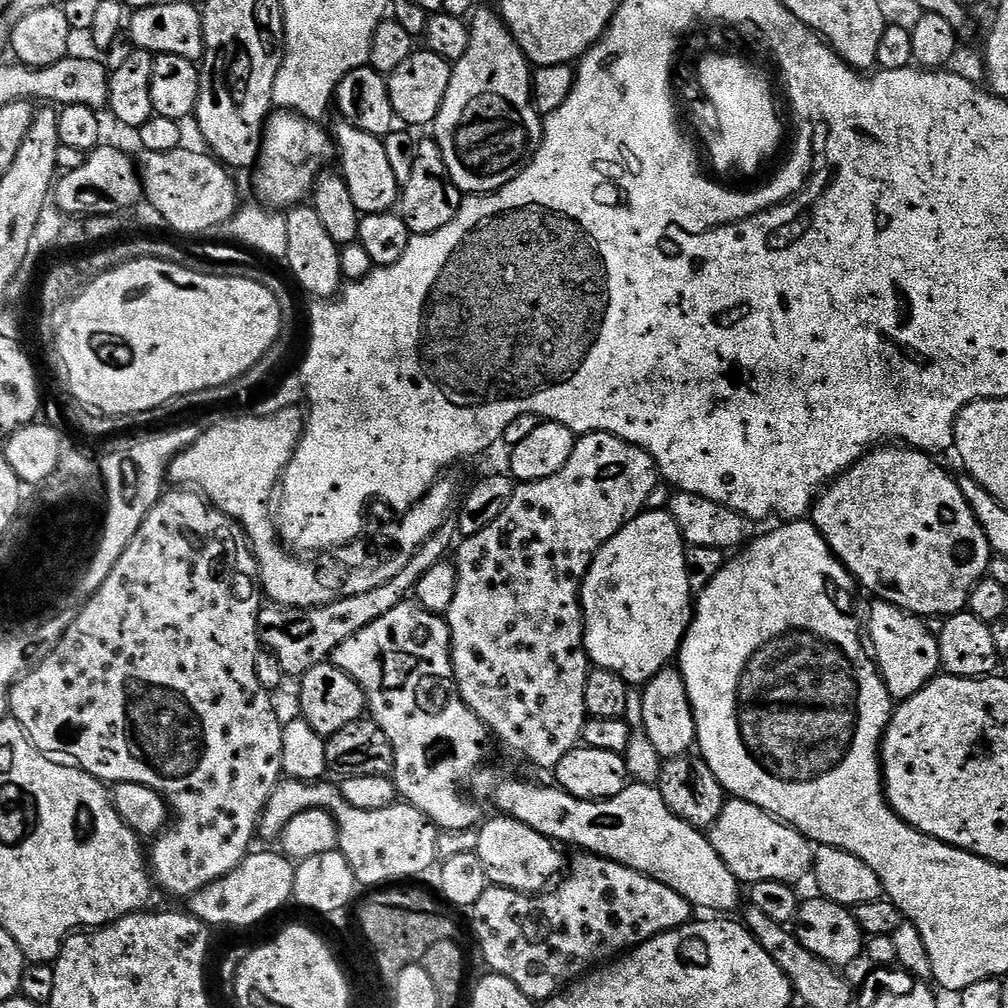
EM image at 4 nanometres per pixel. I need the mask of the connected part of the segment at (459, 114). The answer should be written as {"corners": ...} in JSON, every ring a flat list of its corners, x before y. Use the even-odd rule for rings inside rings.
{"corners":[[477,7,470,16,470,46,466,54,452,64,450,86,436,115,434,139,446,158,448,177,462,194,497,192,506,186,534,158,544,137,544,121,532,103,533,65,513,38,499,11]]}

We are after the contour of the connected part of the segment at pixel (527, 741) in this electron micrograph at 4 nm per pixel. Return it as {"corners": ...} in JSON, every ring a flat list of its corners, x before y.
{"corners":[[585,432,574,446,574,454,566,461,566,466,558,470,558,474,550,474,550,478,542,478,529,484,517,483,512,490,510,502,506,502,506,510,486,526,486,530,478,530,478,534,461,539,454,552,454,563,458,574,458,586,454,594,454,602,450,602,450,610,446,613,448,629,452,635,452,674,456,677,456,685,461,698,474,714,488,727,489,733,496,736,512,752,517,752,524,760,537,764,540,768,554,770,562,758,581,743,580,735,584,729,584,721,588,716,586,710,586,678,590,671,588,651,584,648,584,611,580,609,580,584,584,581,586,570,592,557,622,525,645,511,650,490,658,486,658,473,654,458,646,454,638,446,626,442,617,436,605,432]]}

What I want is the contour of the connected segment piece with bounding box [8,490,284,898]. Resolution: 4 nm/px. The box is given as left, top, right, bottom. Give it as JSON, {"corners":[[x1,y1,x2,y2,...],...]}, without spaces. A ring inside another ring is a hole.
{"corners":[[195,490,165,491,142,526,138,526,138,534,134,534,126,550,122,550,122,556,108,577,95,585,93,592,96,593,85,602,84,609,81,607,77,611,74,622,70,622,56,648,39,661,37,668,29,667,8,690,11,719,17,720,24,727,24,735,37,750,56,758,67,758,109,785,134,782,150,786,150,790,164,797,172,817,164,831,151,841,150,872,155,883,159,887,161,884,172,896,191,898,210,882,230,874,230,870,234,870,250,855,254,848,252,839,257,839,260,817,264,814,266,802,282,779,284,724,279,714,272,709,273,693,267,692,262,682,258,682,258,674,254,671,254,658,262,651,258,630,262,592,254,579,257,572,256,558,252,555,248,535,235,520,231,520,221,508,214,507]]}

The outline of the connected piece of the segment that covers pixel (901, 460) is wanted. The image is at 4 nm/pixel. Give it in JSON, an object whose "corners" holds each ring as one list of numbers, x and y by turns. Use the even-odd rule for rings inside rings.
{"corners":[[877,446,871,449,817,495,810,513,810,522,820,531,822,538,826,538,830,550,838,557,840,563,847,568,853,581,859,587,861,584,866,591,873,592,876,598,879,598,883,603,892,604,894,607,901,608,904,612,910,612,914,616,921,618,942,616,947,618,953,616,956,612,963,612,967,609,970,594,977,582,985,579,988,563,991,562,994,553,988,545,988,539,982,530,982,526,976,521,975,514,970,510,959,483,955,479,951,480,948,477,947,470,939,468,932,460,935,459,929,453,907,446]]}

